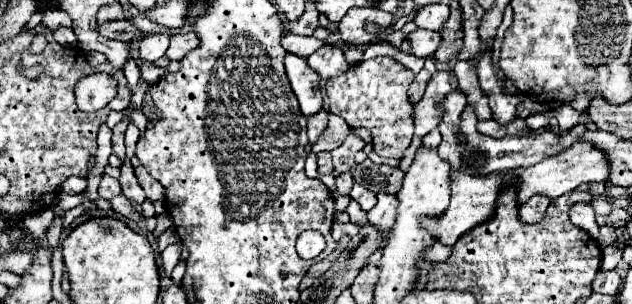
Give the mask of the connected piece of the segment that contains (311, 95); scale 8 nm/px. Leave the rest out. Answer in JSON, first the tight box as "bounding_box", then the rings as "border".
{"bounding_box":[285,54,323,116],"border":[[[287,54],[285,58],[287,76],[291,88],[299,100],[299,108],[305,116],[313,116],[323,110],[323,98],[319,90],[319,76],[307,66],[307,62],[295,54]]]}

